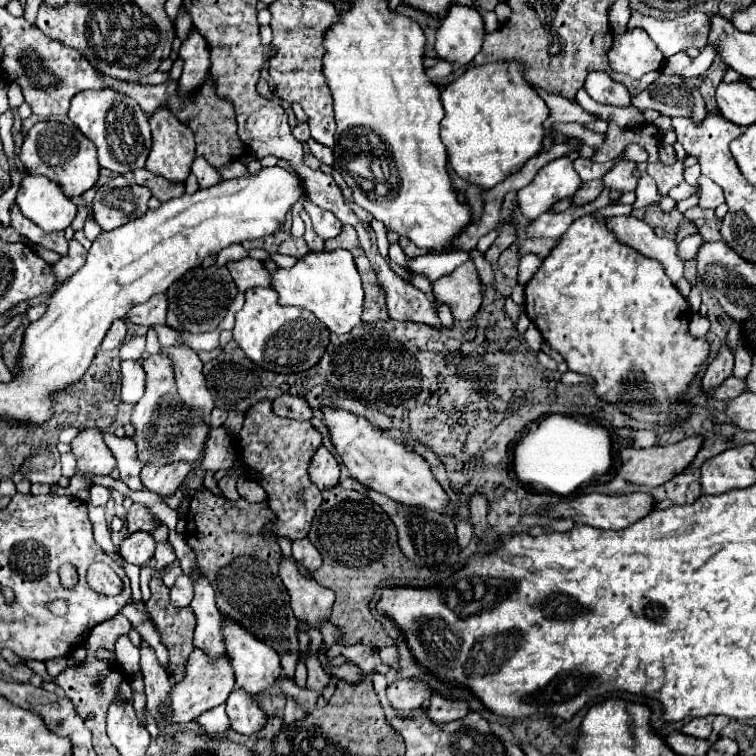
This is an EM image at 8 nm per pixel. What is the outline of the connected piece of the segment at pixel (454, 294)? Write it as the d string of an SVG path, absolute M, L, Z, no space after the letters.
M473 261L463 263L457 271L433 281L433 295L441 305L449 305L457 321L469 321L481 307L483 285Z

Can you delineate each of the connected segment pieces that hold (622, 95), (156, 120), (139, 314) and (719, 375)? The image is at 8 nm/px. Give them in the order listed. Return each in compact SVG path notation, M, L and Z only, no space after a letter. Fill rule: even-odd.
M595 71L593 75L589 75L585 81L585 91L591 95L591 99L599 103L615 107L633 107L629 91L621 83L613 81L605 71Z
M159 107L151 117L151 131L153 131L153 147L151 153L147 157L145 169L153 171L157 175L165 175L165 179L173 179L173 181L185 181L187 175L191 173L191 163L195 157L195 139L193 139L193 131L189 131L189 127L185 123L181 123L171 109L167 107Z
M153 295L147 303L141 303L137 307L133 307L129 313L127 313L127 319L131 323L137 323L137 325L157 325L157 323L165 323L165 315L167 315L167 307L169 307L169 301L165 295Z
M721 345L717 357L705 369L705 375L703 375L705 391L721 385L721 381L725 381L731 375L731 371L733 371L733 353L727 345Z

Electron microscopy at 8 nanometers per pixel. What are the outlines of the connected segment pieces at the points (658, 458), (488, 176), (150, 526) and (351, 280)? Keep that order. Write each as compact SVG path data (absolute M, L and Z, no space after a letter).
M693 435L693 437L687 437L675 445L655 445L655 447L649 447L649 449L623 449L621 451L621 469L619 469L619 475L635 485L643 485L647 489L655 489L667 481L671 481L675 475L683 473L691 463L693 459L697 457L697 453L701 451L705 439L703 435Z
M517 59L471 65L441 93L441 103L445 107L445 117L441 121L441 141L447 149L449 165L461 179L483 189L491 189L507 175L519 171L541 149L543 123L549 117L549 107L539 97L535 87L525 79L521 65L523 63L517 63Z
M141 503L131 505L131 509L127 513L127 529L129 529L129 533L135 533L135 531L151 533L159 525L161 525L161 521L151 513L151 509L147 505L141 505Z
M347 249L309 253L291 269L277 269L273 273L273 289L279 293L281 305L293 305L311 311L321 319L329 331L343 335L349 333L361 321L363 287L355 267L355 259Z

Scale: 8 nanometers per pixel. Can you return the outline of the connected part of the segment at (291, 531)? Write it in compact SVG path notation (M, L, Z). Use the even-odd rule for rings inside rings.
M261 399L243 419L243 429L237 437L237 449L241 463L247 467L251 477L265 489L267 507L275 513L275 521L269 521L263 527L263 537L279 539L303 539L309 535L311 521L319 507L323 505L323 497L319 487L309 479L309 463L313 453L323 445L323 435L309 423L297 419L285 419L275 415L273 401Z

